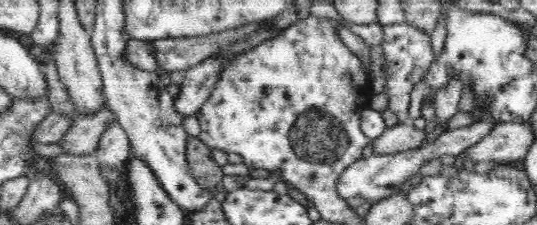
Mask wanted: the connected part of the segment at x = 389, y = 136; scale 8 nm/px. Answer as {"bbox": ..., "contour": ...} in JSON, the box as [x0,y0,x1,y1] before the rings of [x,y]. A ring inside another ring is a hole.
{"bbox":[371,122,427,153],"contour":[[[400,122],[386,128],[378,137],[371,142],[372,153],[396,153],[407,149],[420,147],[426,139],[427,132],[417,129],[411,122]]]}

